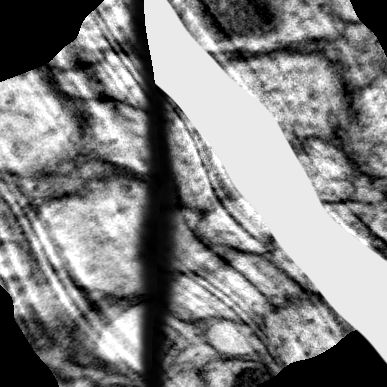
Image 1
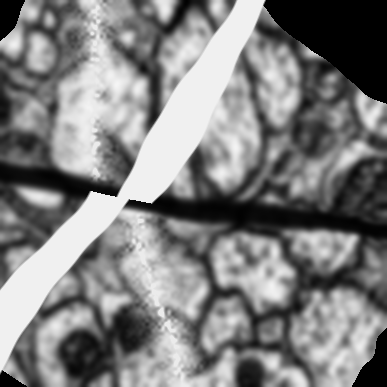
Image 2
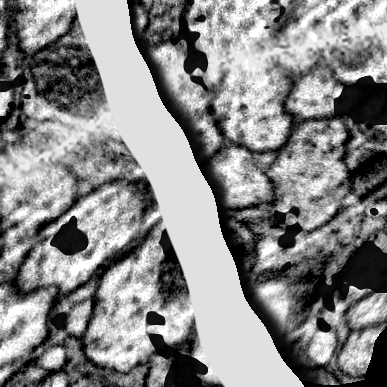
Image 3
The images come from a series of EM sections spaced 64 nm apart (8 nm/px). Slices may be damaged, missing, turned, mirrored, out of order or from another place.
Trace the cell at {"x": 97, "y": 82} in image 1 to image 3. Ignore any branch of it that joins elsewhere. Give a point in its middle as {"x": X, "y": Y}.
{"x": 29, "y": 201}

